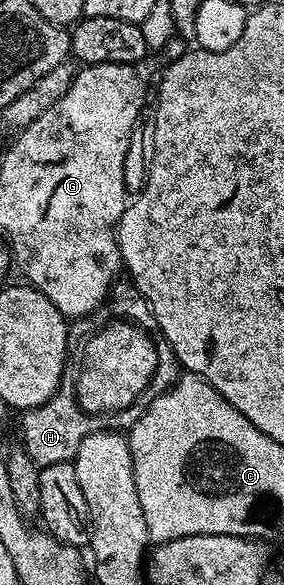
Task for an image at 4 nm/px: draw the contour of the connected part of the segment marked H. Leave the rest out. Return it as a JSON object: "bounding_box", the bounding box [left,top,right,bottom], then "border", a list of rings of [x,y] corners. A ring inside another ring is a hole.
{"bounding_box":[21,379,100,467],"border":[[[63,379],[58,384],[58,389],[40,407],[32,407],[21,414],[22,417],[22,441],[21,448],[26,450],[27,455],[35,465],[45,467],[73,462],[76,451],[80,451],[80,443],[88,439],[88,435],[98,432],[100,428],[99,418],[92,413],[85,413],[74,394],[74,381]]]}

